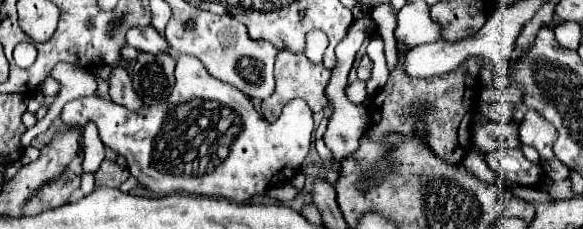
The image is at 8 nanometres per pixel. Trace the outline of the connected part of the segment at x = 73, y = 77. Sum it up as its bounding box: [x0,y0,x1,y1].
[21,63,97,147]

